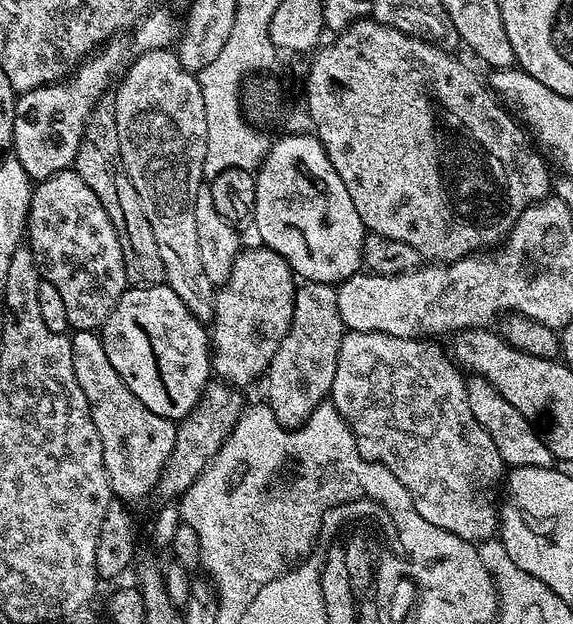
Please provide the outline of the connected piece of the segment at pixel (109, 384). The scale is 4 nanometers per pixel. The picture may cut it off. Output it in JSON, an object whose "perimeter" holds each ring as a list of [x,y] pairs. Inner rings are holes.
{"perimeter":[[[76,330],[71,340],[75,379],[79,379],[83,395],[87,395],[91,419],[103,443],[103,463],[109,486],[113,489],[114,498],[125,503],[137,501],[156,490],[163,467],[175,447],[177,425],[139,403],[131,387],[119,379],[119,371],[111,367],[111,359],[107,359],[107,351],[94,330]]]}

